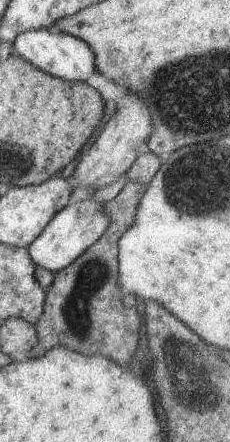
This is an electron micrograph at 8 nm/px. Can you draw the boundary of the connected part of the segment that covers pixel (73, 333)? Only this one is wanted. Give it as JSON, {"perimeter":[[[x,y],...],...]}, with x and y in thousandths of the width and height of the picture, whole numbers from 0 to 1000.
{"perimeter":[[[557,410],[478,455],[439,459],[474,491],[465,518],[309,597],[230,622],[230,640],[196,654],[178,715],[148,733],[161,776],[117,794],[122,810],[170,808],[239,781],[274,781],[361,803],[439,803],[509,826],[570,830],[604,758],[613,717],[587,695],[539,695],[513,645],[509,545],[583,502],[600,455],[635,430],[630,416]]]}

